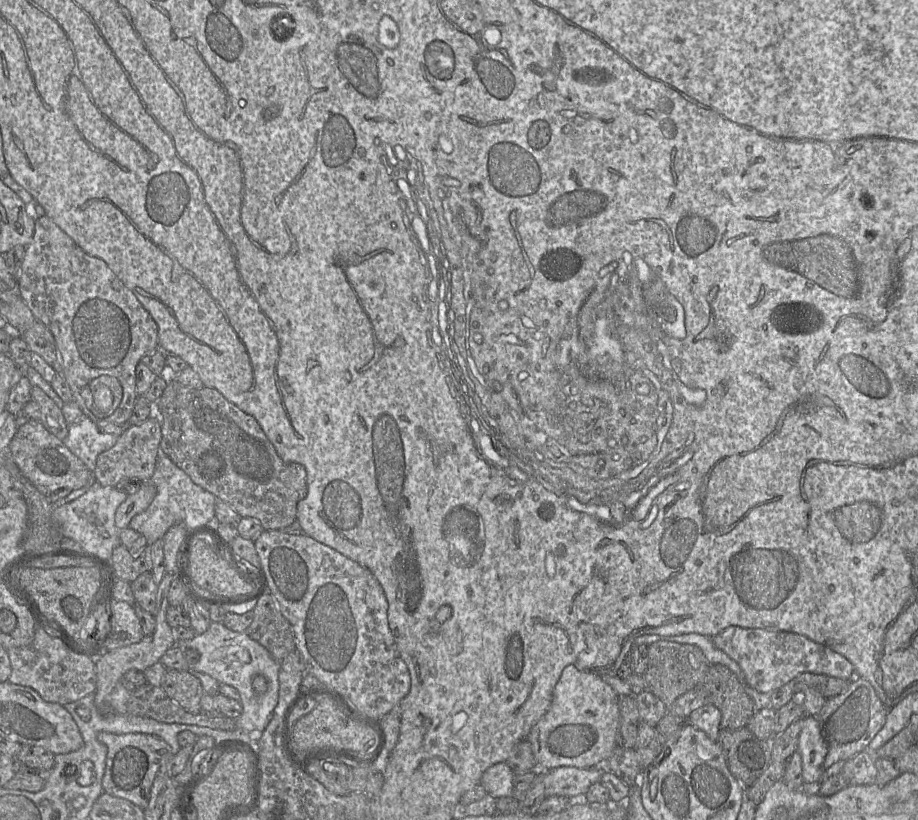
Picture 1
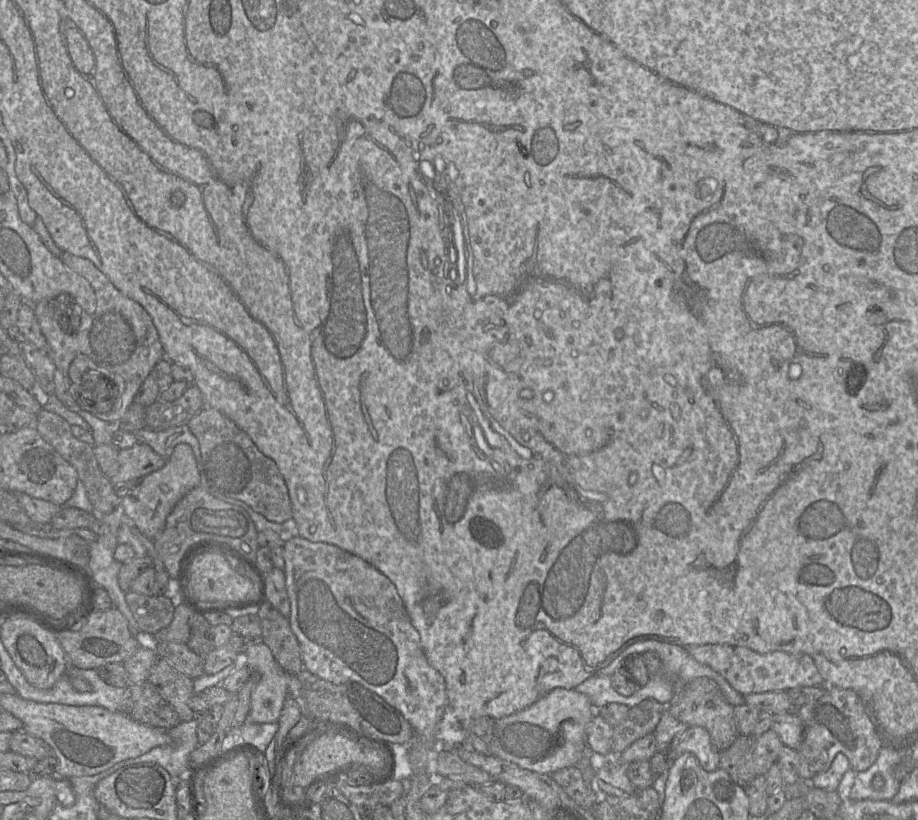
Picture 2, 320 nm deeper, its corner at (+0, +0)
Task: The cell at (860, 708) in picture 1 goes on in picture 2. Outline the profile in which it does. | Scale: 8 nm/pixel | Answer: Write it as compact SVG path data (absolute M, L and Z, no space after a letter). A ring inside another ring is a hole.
M826 687L826 692L820 698L795 711L803 724L803 739L796 750L800 779L812 779L827 772L838 754L845 755L851 769L857 773L867 770L877 760L881 749L880 736L856 691Z

